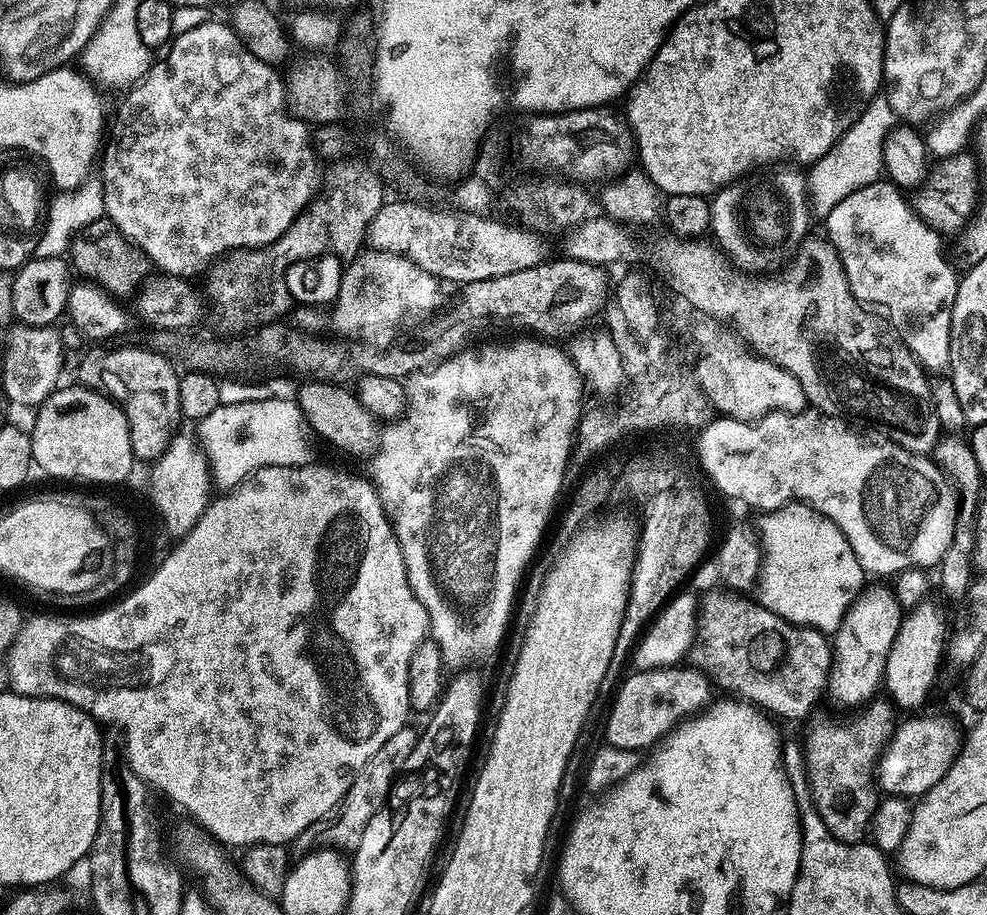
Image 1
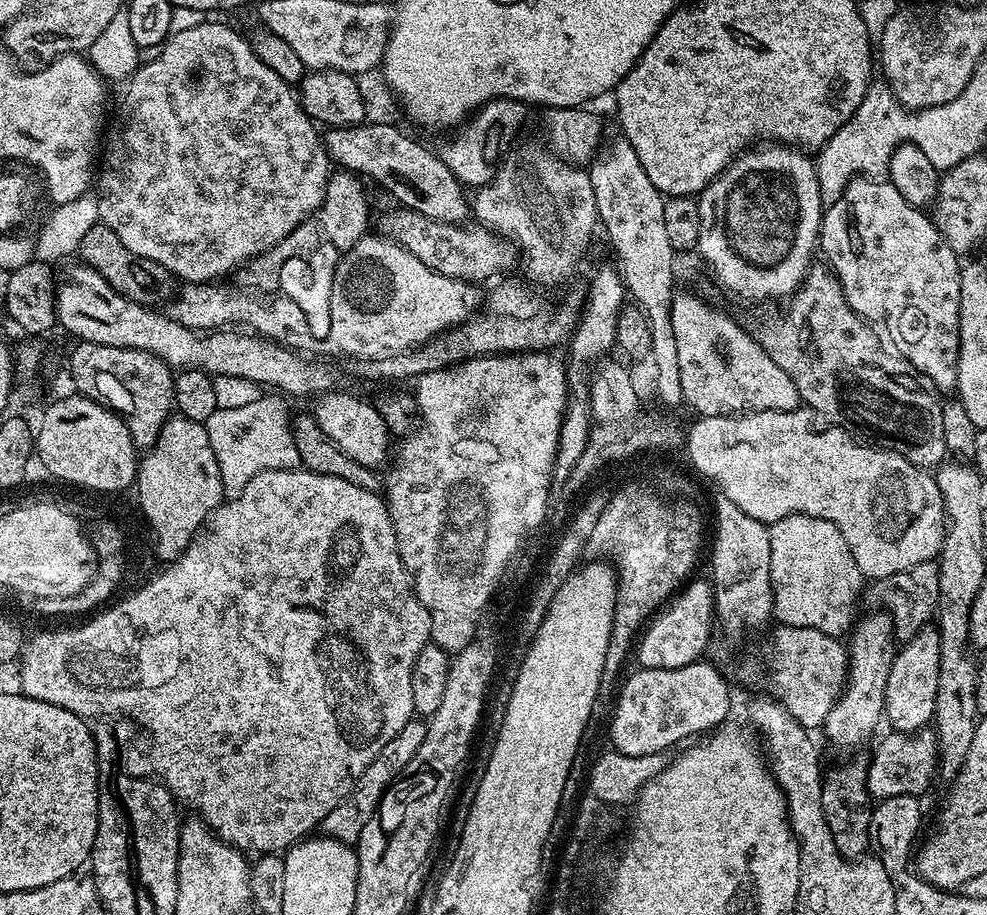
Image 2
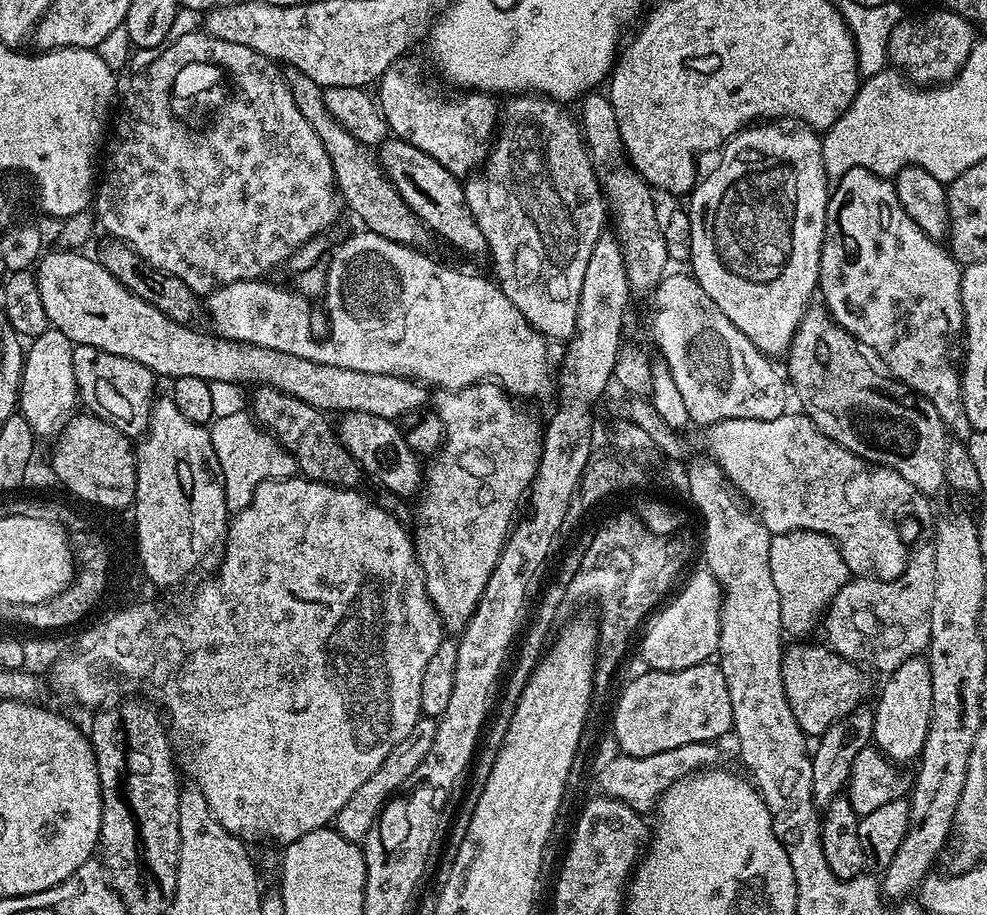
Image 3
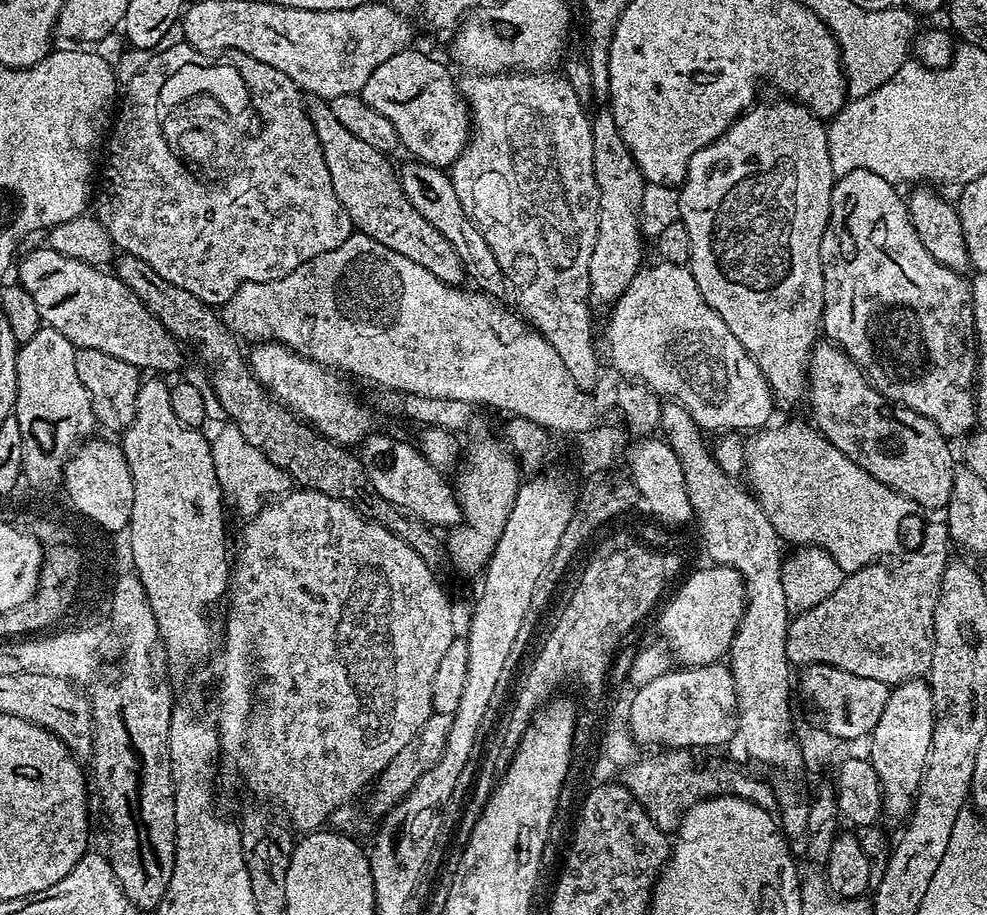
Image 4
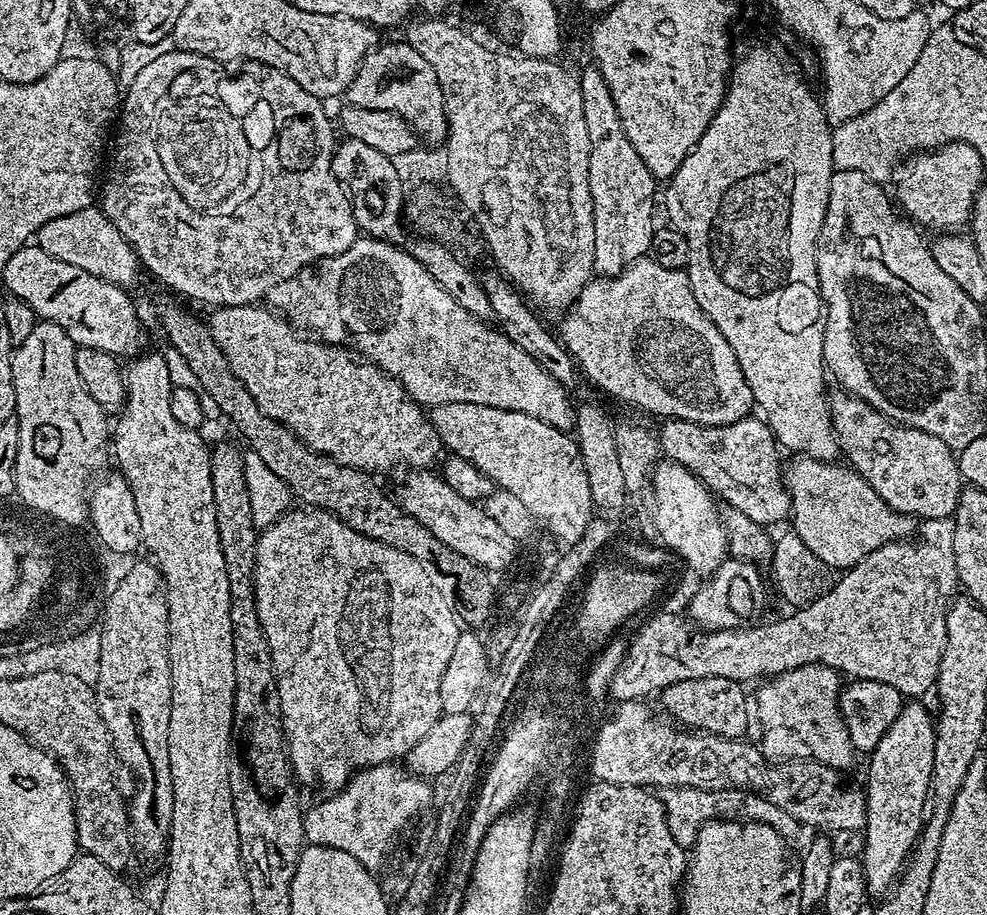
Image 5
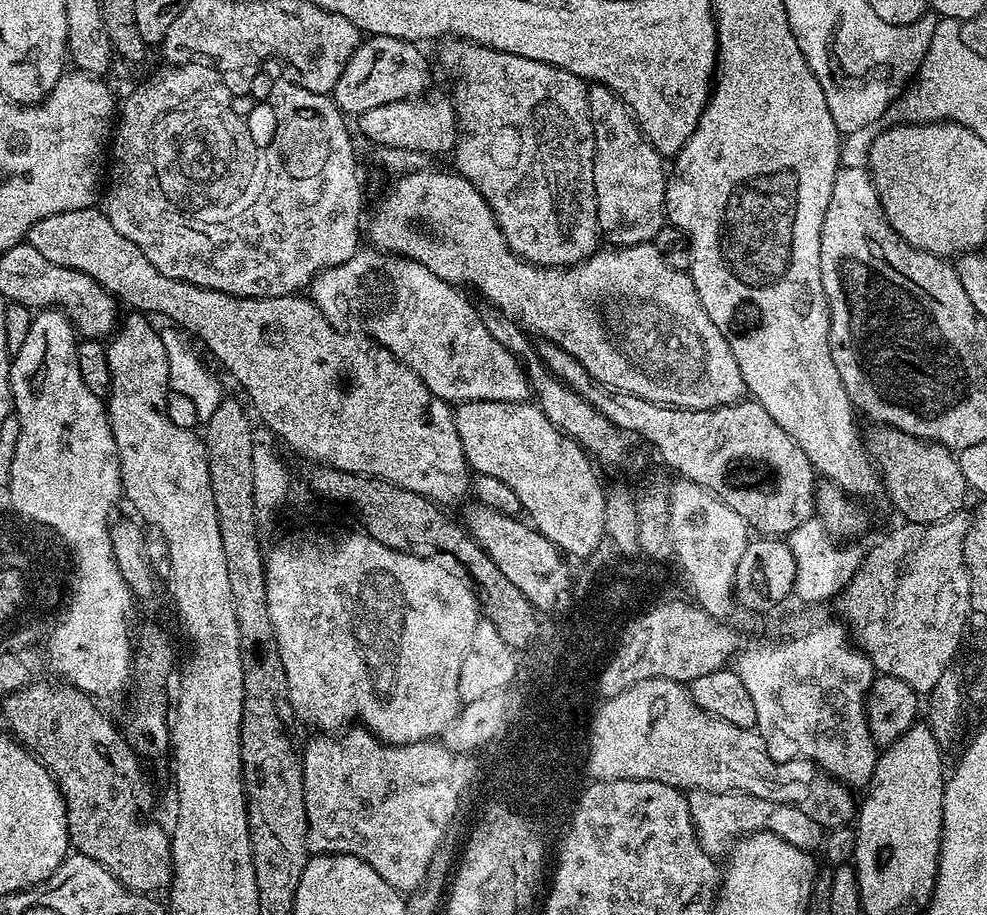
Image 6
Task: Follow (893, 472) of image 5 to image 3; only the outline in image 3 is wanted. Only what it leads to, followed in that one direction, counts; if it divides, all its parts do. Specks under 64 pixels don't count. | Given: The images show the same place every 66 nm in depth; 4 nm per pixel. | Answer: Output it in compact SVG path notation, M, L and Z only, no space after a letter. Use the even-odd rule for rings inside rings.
M809 307L786 353L786 376L790 381L791 391L794 396L796 391L796 396L804 407L801 409L806 410L806 414L819 432L826 434L826 438L838 442L846 450L858 454L858 458L902 474L906 482L910 482L918 491L925 494L933 494L932 492L938 491L939 488L943 489L944 459L950 443L950 437L944 433L945 421L940 419L938 410L934 410L929 400L917 396L912 389L905 388L903 384L887 375L879 376L868 365L868 360L863 354L865 355L861 345L857 344L846 329L834 322L827 308Z

